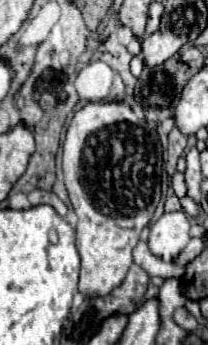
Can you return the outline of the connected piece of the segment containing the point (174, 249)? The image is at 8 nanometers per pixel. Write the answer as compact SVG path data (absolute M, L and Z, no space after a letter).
M171 211L163 213L161 219L151 225L149 249L163 261L171 261L189 239L189 217L183 211Z

